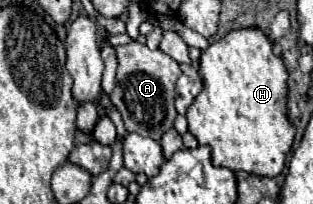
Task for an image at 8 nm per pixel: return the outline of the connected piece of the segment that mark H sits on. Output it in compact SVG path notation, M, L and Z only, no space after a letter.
M239 28L227 32L223 38L213 40L199 58L199 72L203 78L203 90L195 102L187 108L189 132L199 144L211 146L211 158L215 166L225 166L233 172L245 170L257 176L279 176L287 152L291 150L295 126L287 116L287 68L281 56L275 56L273 42L261 28Z

